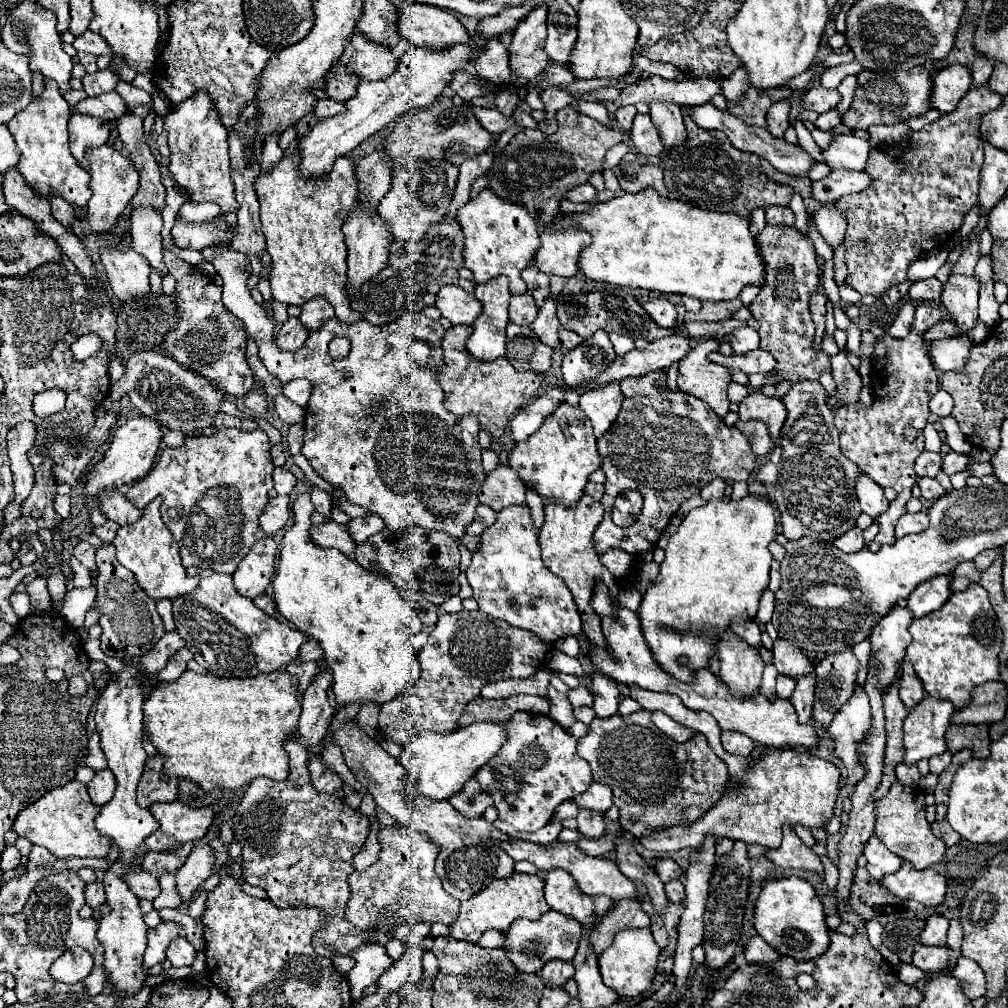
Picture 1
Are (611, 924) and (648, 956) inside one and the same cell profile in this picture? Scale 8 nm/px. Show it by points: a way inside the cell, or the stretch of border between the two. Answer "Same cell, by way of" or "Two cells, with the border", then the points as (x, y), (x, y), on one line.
Two cells, with the border (597, 957), (600, 957), (600, 954), (605, 952), (614, 943), (614, 938), (618, 932), (629, 929), (649, 928)

